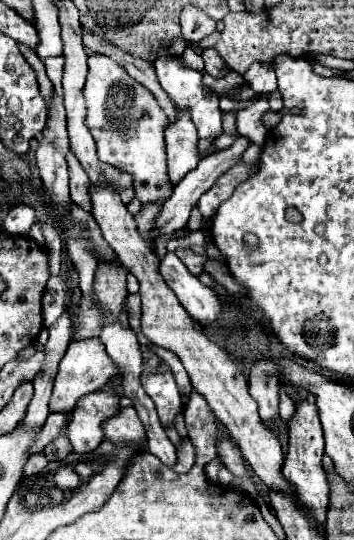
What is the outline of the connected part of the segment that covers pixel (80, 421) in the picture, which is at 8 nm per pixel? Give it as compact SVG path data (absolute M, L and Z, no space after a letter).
M113 389L87 393L73 409L73 421L67 427L75 453L89 453L103 441L103 421L121 411L119 395Z

